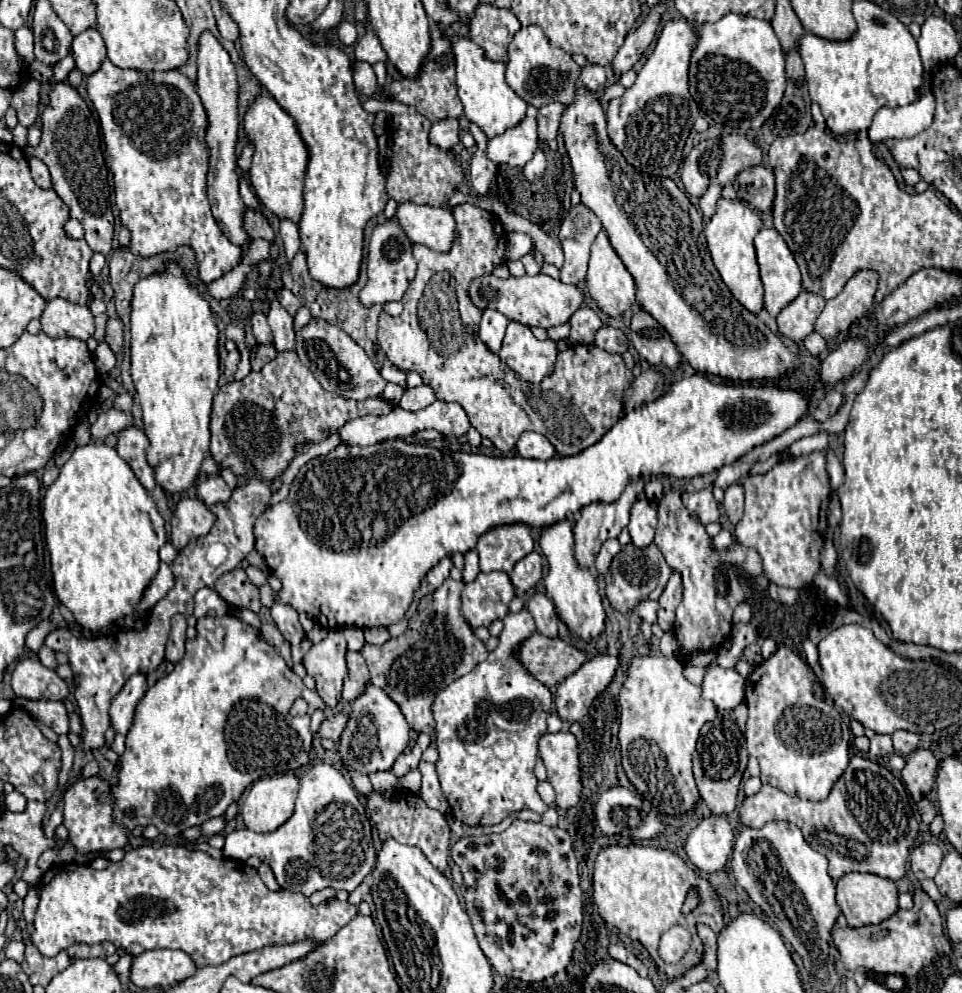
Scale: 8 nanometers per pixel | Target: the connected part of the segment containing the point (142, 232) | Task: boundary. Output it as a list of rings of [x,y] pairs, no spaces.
[[[109,59],[87,77],[87,95],[99,115],[105,137],[105,151],[111,157],[109,169],[115,181],[115,195],[121,223],[131,231],[131,251],[149,257],[161,251],[175,251],[177,245],[191,245],[199,257],[199,279],[211,283],[229,273],[241,261],[241,247],[233,245],[211,215],[205,195],[207,159],[205,145],[207,115],[195,85],[179,71],[133,71],[119,69]]]

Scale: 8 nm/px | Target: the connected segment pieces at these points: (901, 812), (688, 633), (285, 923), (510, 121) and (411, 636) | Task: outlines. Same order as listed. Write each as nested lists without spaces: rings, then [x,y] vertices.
[[[853,755],[849,761],[849,767],[839,777],[839,781],[833,785],[829,797],[825,801],[807,801],[799,799],[797,795],[787,795],[781,789],[775,789],[771,785],[763,785],[761,791],[753,797],[745,797],[743,805],[739,807],[741,823],[747,827],[763,827],[771,821],[789,821],[795,823],[801,831],[805,841],[819,853],[823,853],[829,859],[829,875],[833,879],[843,877],[845,873],[859,871],[859,873],[873,873],[891,881],[897,881],[907,871],[907,857],[913,849],[919,833],[919,823],[913,815],[913,809],[909,805],[909,795],[901,779],[897,779],[889,769],[881,767],[879,763],[873,763],[861,755]]]
[[[665,493],[657,509],[659,527],[655,531],[655,545],[665,555],[669,567],[683,579],[683,599],[677,607],[677,619],[673,627],[679,649],[685,657],[697,651],[715,651],[725,639],[729,639],[734,610],[743,602],[733,599],[731,595],[725,565],[734,566],[744,571],[745,575],[759,576],[763,569],[759,553],[751,547],[743,547],[741,543],[733,543],[727,549],[713,549],[713,539],[707,535],[705,525],[689,515],[679,499],[679,493]]]
[[[143,845],[129,849],[119,863],[111,863],[103,871],[95,871],[87,863],[57,863],[43,875],[37,889],[39,907],[35,913],[35,931],[31,939],[45,957],[55,957],[73,943],[91,945],[111,941],[117,949],[129,951],[131,955],[159,947],[179,949],[191,955],[195,967],[199,969],[205,965],[221,965],[235,955],[263,949],[267,945],[295,943],[303,939],[327,941],[357,915],[357,907],[347,901],[311,907],[309,899],[301,893],[273,893],[263,885],[257,869],[247,869],[247,863],[213,859],[209,853],[187,849],[185,845]]]
[[[451,37],[451,43],[457,61],[459,99],[463,103],[465,117],[475,123],[489,139],[505,133],[511,127],[517,127],[523,121],[523,115],[527,115],[529,105],[505,83],[505,65],[485,59],[481,47],[477,47],[467,37]]]
[[[451,577],[445,579],[439,589],[419,601],[417,615],[409,619],[409,629],[403,635],[393,637],[383,645],[365,645],[361,649],[373,685],[381,687],[397,705],[401,705],[409,727],[415,731],[433,731],[435,721],[431,715],[431,703],[437,691],[445,689],[451,681],[487,659],[485,643],[473,635],[473,629],[459,613],[461,589],[463,581]]]

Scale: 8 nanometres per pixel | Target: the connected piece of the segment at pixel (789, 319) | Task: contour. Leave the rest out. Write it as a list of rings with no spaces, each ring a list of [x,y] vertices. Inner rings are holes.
[[[801,293],[777,315],[779,335],[793,339],[795,343],[803,341],[807,335],[813,333],[815,319],[823,311],[823,307],[825,307],[825,301],[821,295]]]

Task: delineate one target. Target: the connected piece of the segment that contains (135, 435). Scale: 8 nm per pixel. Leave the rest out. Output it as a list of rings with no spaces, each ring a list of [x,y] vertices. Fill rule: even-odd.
[[[131,425],[131,427],[127,427],[125,431],[119,433],[117,453],[119,453],[121,459],[125,459],[129,463],[129,467],[137,475],[139,483],[147,491],[153,491],[157,487],[155,471],[147,463],[147,435],[139,427]]]

